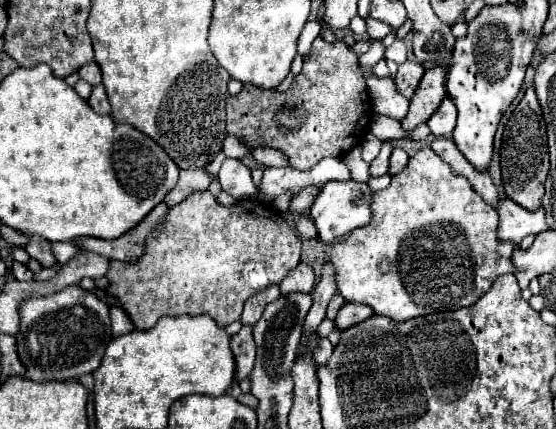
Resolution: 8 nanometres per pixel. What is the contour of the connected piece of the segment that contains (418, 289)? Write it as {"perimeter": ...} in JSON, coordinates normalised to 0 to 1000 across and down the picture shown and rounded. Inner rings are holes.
{"perimeter":[[[763,343],[737,371],[723,403],[705,413],[694,441],[673,450],[665,520],[597,571],[594,604],[604,622],[608,678],[622,702],[658,706],[676,734],[709,748],[842,716],[885,669],[892,646],[928,636],[921,618],[924,571],[896,562],[892,529],[892,487],[845,441],[845,427],[831,408],[817,408],[773,343]]]}

